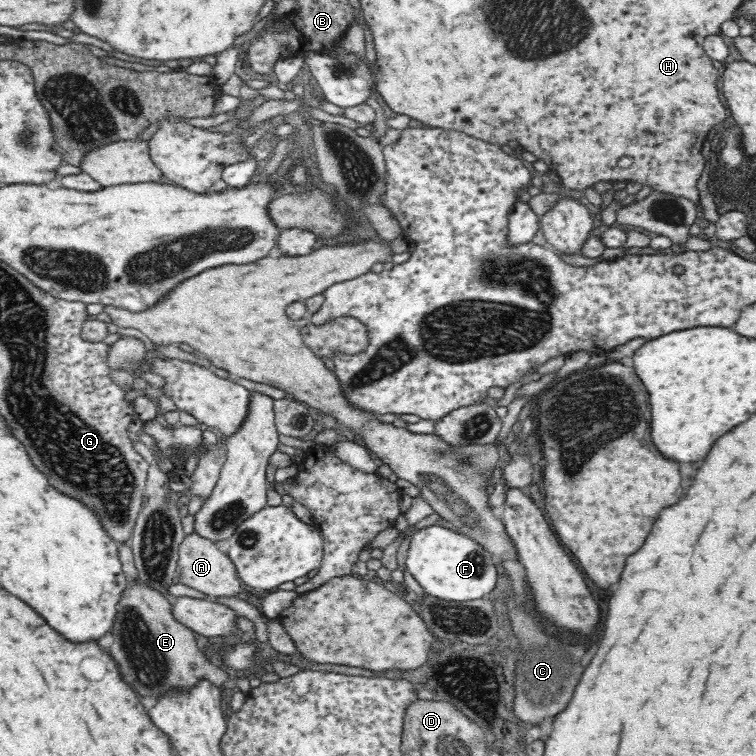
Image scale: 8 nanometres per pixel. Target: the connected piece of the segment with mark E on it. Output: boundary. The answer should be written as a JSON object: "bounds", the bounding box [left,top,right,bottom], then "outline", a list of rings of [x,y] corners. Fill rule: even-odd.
{"bounds":[112,580,228,700],"outline":[[[136,580],[134,584],[128,584],[128,589],[125,590],[118,608],[118,616],[114,620],[112,634],[112,660],[118,664],[122,680],[138,696],[159,700],[162,696],[170,695],[170,692],[173,692],[174,695],[184,695],[204,680],[220,687],[228,678],[225,668],[220,669],[212,664],[204,650],[198,646],[196,631],[176,620],[170,601],[157,590],[145,588],[139,580]]]}

